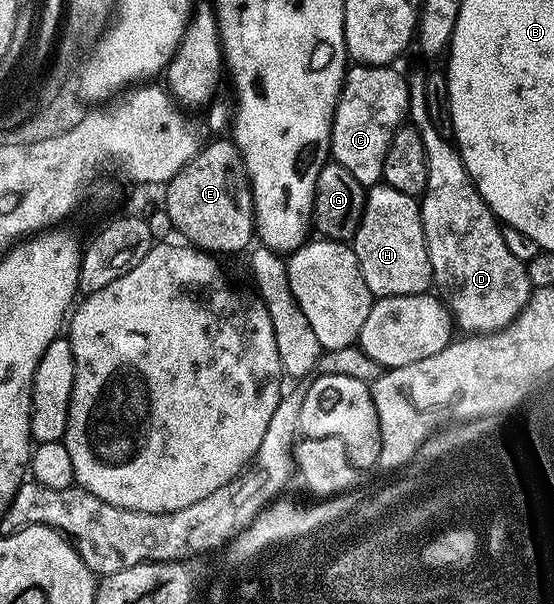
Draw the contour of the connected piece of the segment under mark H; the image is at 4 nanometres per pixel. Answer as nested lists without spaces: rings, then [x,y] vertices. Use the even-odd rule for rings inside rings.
[[[387,183],[368,189],[363,218],[351,241],[363,278],[374,297],[420,296],[433,284],[431,258],[427,254],[421,205],[416,199]]]

